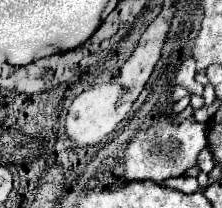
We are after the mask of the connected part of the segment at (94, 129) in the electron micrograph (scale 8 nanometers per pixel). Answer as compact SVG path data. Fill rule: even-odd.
M96 84L88 90L84 90L80 96L76 96L76 100L72 102L70 110L68 110L68 118L66 118L66 132L68 136L78 144L78 146L92 146L98 144L102 138L106 138L128 114L132 104L118 104L120 96L126 90L122 90L120 84Z

